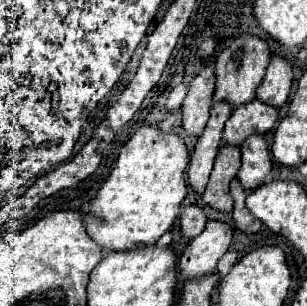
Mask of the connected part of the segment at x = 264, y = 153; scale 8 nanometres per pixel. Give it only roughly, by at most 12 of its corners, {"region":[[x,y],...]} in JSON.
{"region":[[253,133],[241,145],[237,173],[245,191],[267,181],[267,137]]}

